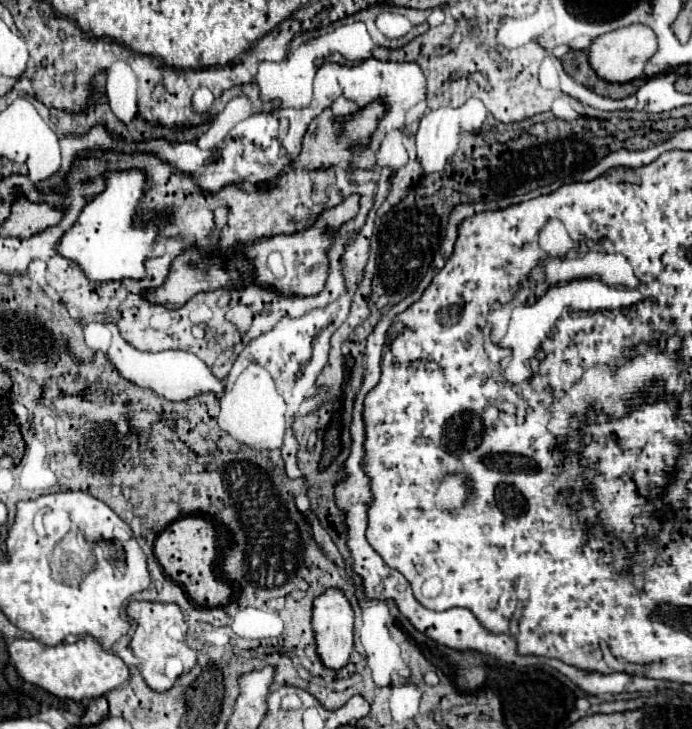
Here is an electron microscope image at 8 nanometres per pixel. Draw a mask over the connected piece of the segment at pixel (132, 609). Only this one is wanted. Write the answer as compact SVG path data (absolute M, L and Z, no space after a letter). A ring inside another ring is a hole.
M130 601L128 617L138 623L132 637L132 649L138 657L138 667L146 683L154 691L168 691L180 673L188 673L196 665L196 651L186 645L186 615L176 603L152 603L152 601Z

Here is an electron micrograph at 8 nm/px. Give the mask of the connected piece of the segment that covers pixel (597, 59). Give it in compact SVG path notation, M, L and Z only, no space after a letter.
M630 25L622 29L614 29L610 33L604 33L592 41L590 47L590 67L596 71L598 77L610 83L628 83L632 79L638 79L644 75L646 61L656 53L656 35L646 25Z

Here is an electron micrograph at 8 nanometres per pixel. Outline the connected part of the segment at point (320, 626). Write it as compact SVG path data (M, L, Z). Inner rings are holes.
M328 589L320 597L316 597L312 627L322 663L330 669L342 669L350 661L350 653L354 647L354 609L340 589Z

